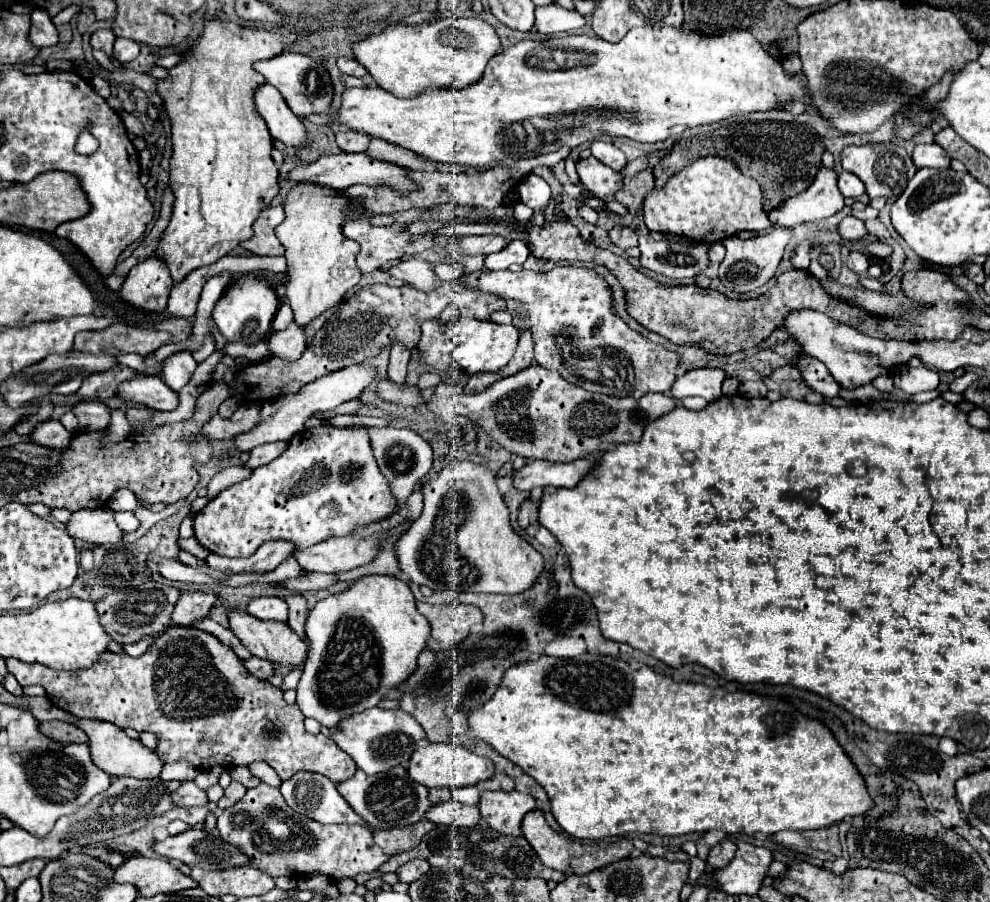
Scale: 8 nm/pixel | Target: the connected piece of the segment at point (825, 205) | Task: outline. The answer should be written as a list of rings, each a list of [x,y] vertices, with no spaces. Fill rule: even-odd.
[[[820,167],[814,183],[796,197],[786,199],[768,213],[772,227],[796,227],[808,221],[822,221],[844,207],[844,197],[836,187],[836,169]]]

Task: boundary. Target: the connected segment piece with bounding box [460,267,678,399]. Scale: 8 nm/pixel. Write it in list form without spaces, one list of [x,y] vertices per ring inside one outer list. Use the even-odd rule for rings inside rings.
[[[554,267],[546,273],[534,271],[482,271],[460,277],[466,287],[488,291],[492,295],[514,299],[522,303],[530,317],[530,331],[534,341],[534,361],[540,367],[556,369],[566,381],[594,393],[604,395],[622,395],[640,399],[646,393],[668,393],[678,367],[678,355],[666,351],[664,347],[644,339],[640,333],[632,331],[620,317],[612,313],[612,295],[602,277],[598,277],[592,269],[582,267]]]

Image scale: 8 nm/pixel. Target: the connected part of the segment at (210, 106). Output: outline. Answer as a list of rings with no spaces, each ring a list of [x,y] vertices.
[[[206,21],[204,23],[204,33],[188,47],[188,51],[184,53],[184,59],[174,65],[172,69],[168,69],[168,75],[164,79],[158,81],[158,95],[162,97],[164,101],[164,109],[170,117],[170,123],[172,123],[172,159],[170,159],[170,191],[174,193],[174,205],[172,205],[172,217],[170,217],[170,223],[166,227],[166,231],[162,233],[160,237],[160,243],[158,243],[158,249],[156,249],[156,255],[162,255],[162,259],[166,259],[166,267],[170,267],[170,275],[174,279],[174,283],[180,283],[190,271],[198,269],[198,267],[204,267],[204,265],[210,265],[210,263],[216,263],[220,257],[228,255],[238,243],[246,241],[252,237],[252,223],[256,221],[256,217],[260,215],[260,211],[264,211],[270,201],[278,195],[280,191],[280,185],[278,185],[278,167],[276,163],[272,161],[270,157],[270,151],[272,151],[272,137],[268,133],[268,127],[264,123],[264,119],[260,117],[260,113],[256,111],[256,105],[254,105],[254,91],[256,87],[260,87],[266,79],[262,79],[254,69],[252,69],[252,63],[258,61],[258,59],[272,59],[274,55],[282,53],[288,45],[296,43],[298,41],[298,35],[290,31],[290,27],[276,27],[276,29],[248,29],[248,27],[240,27],[238,23],[232,23],[232,21]]]

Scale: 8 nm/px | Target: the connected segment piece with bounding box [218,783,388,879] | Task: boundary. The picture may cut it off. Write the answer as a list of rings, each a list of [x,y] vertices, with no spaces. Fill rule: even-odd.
[[[266,783],[248,789],[238,803],[224,809],[222,817],[218,817],[218,831],[224,841],[234,843],[240,851],[246,851],[254,865],[272,877],[324,873],[332,879],[344,879],[360,873],[372,873],[388,861],[388,855],[384,855],[384,851],[374,843],[368,827],[316,823],[294,813],[280,795],[280,789]]]

